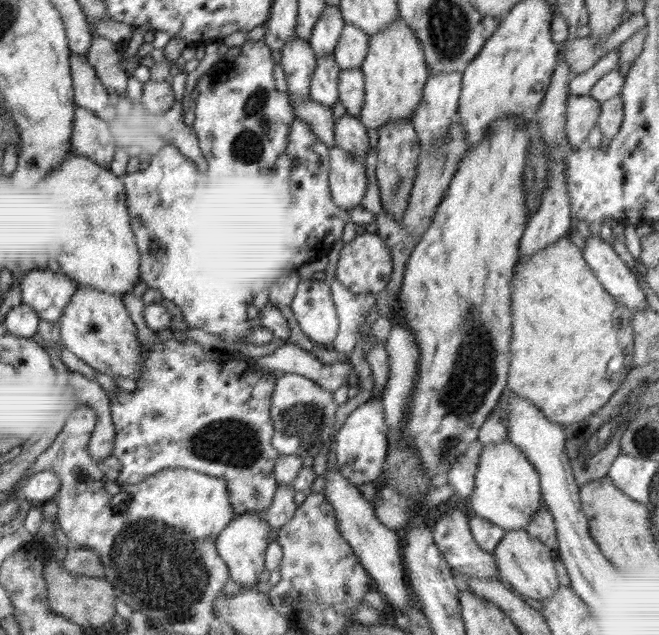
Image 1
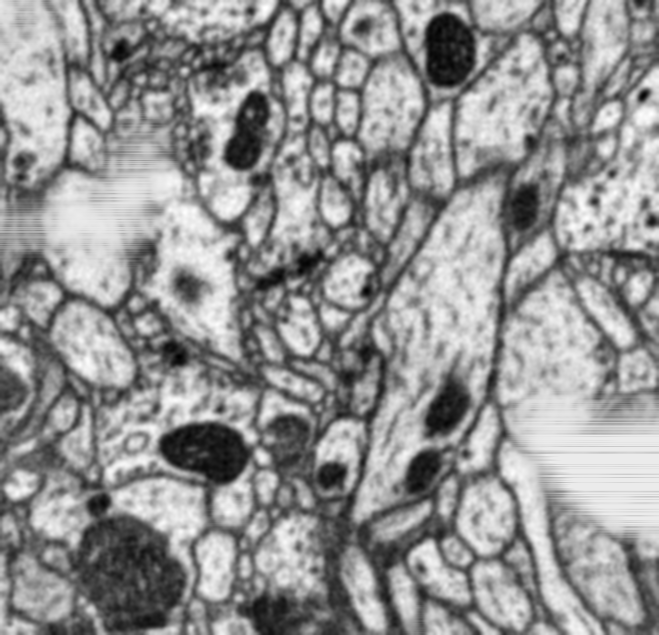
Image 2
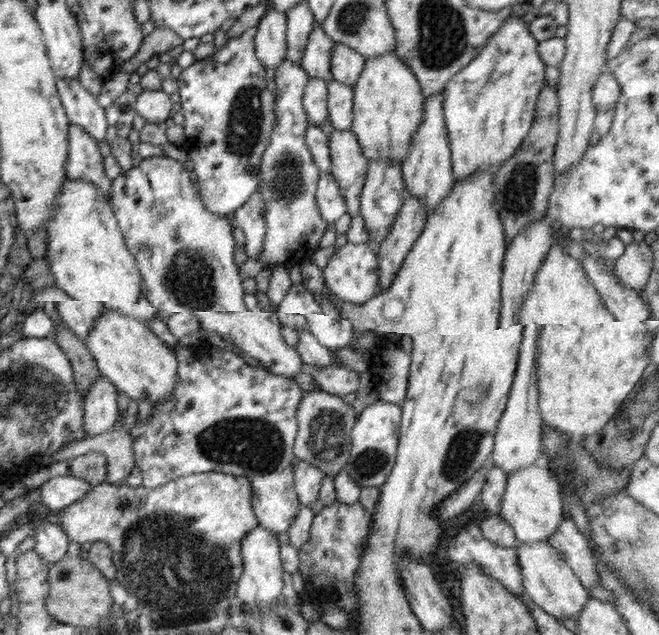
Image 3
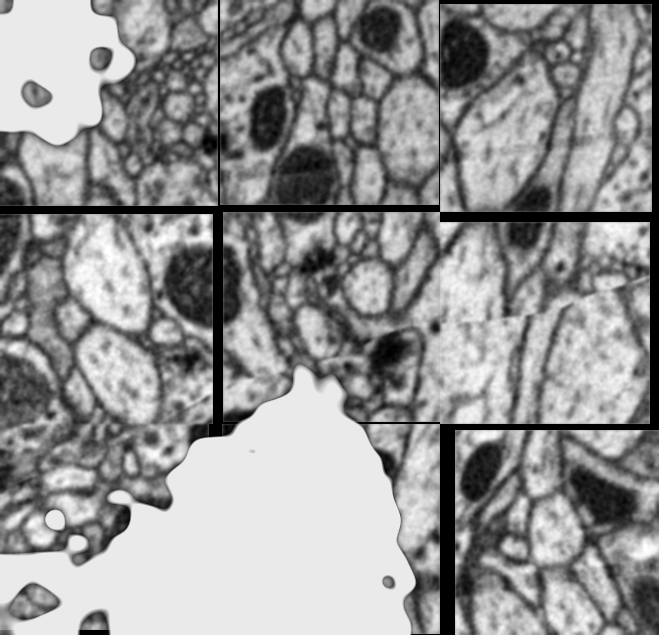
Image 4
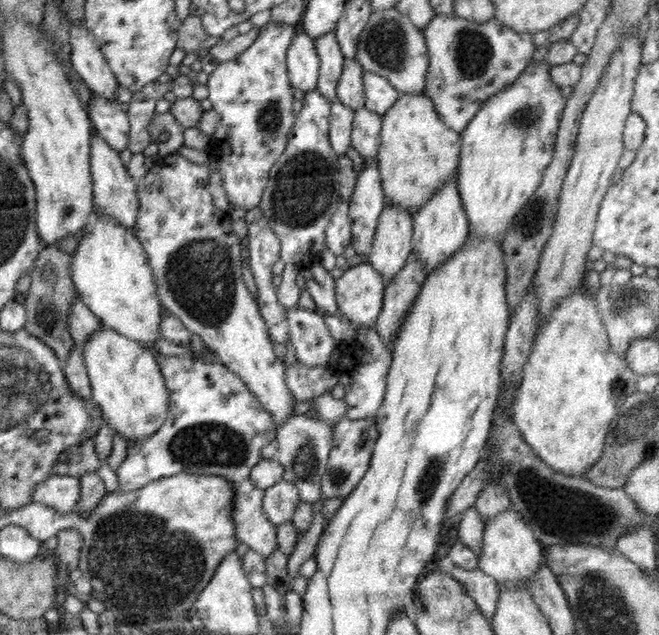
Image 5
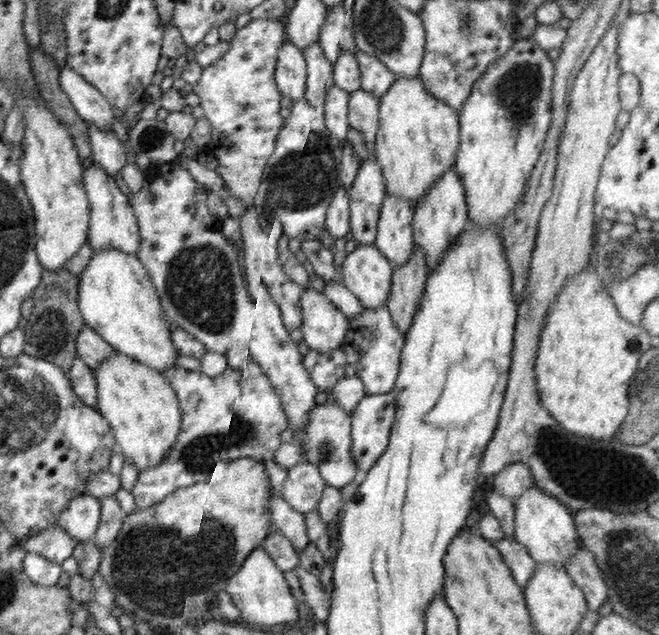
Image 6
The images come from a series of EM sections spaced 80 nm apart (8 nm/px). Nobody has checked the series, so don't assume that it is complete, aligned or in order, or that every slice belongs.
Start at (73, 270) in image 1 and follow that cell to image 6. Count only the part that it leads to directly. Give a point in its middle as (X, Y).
(116, 294)

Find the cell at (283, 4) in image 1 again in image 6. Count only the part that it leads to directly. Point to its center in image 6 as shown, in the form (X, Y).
(291, 68)

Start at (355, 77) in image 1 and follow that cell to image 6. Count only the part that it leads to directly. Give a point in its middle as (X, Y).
(363, 108)

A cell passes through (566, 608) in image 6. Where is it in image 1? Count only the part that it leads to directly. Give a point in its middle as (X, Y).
(526, 563)

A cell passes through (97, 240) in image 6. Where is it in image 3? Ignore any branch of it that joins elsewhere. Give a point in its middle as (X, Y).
(84, 160)

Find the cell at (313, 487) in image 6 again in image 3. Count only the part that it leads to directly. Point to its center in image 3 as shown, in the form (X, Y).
(308, 479)

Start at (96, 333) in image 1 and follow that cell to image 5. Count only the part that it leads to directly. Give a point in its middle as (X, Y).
(127, 384)

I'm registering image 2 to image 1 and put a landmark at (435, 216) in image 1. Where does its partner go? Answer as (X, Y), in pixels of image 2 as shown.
(424, 234)

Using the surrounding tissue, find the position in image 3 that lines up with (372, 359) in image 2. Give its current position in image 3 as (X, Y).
(403, 344)

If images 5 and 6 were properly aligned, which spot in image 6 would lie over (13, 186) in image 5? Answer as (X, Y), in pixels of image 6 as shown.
(7, 207)

